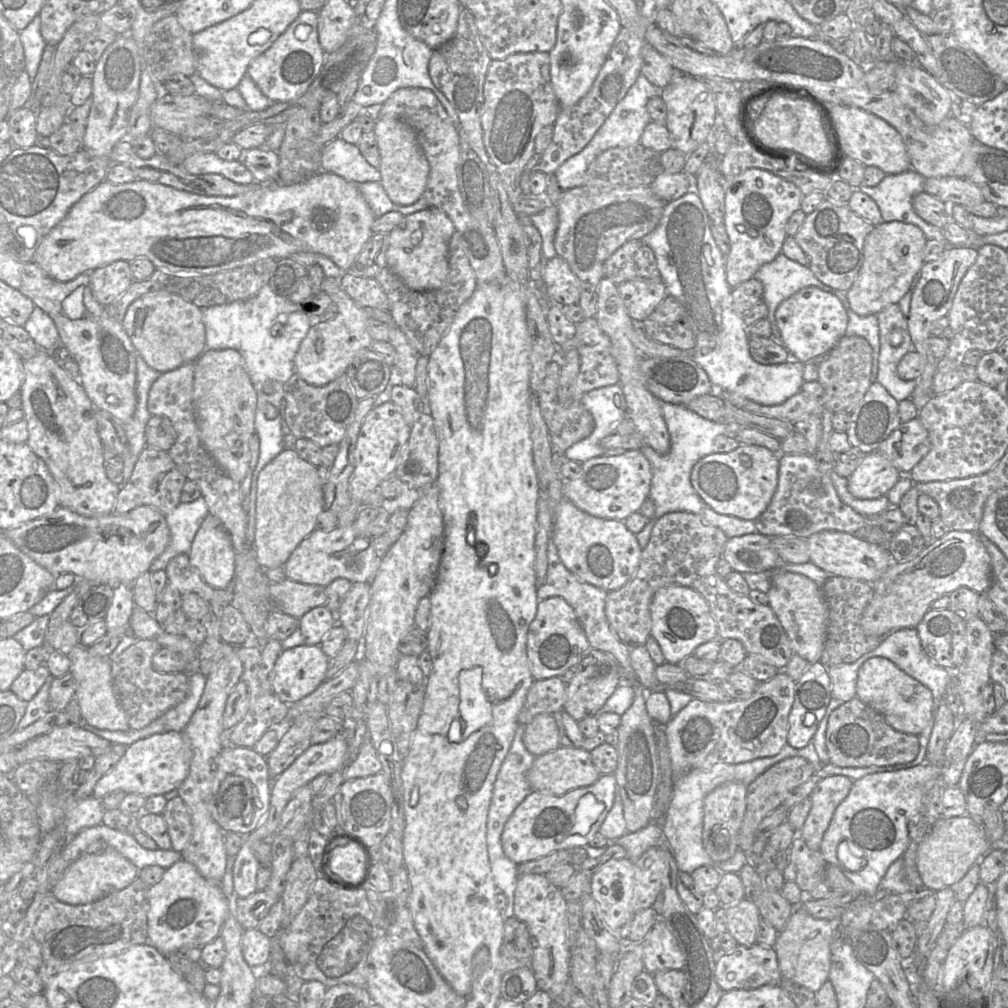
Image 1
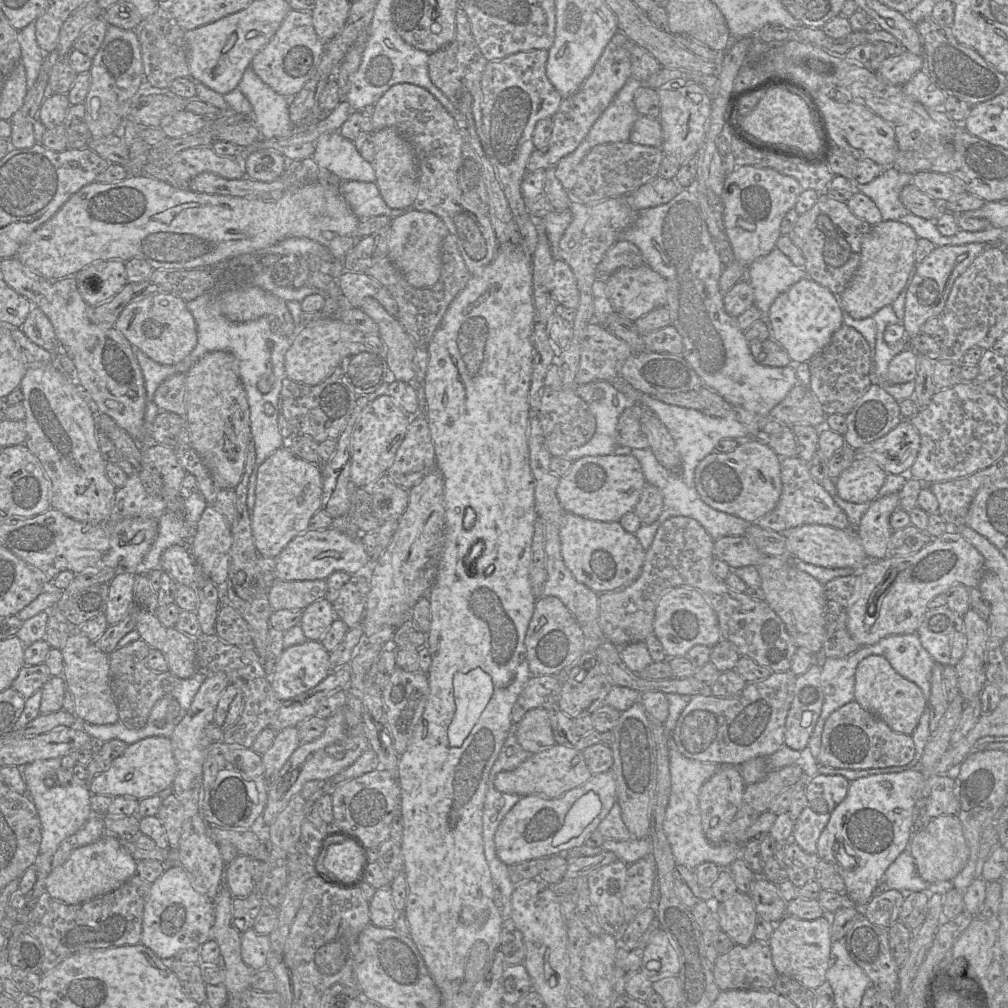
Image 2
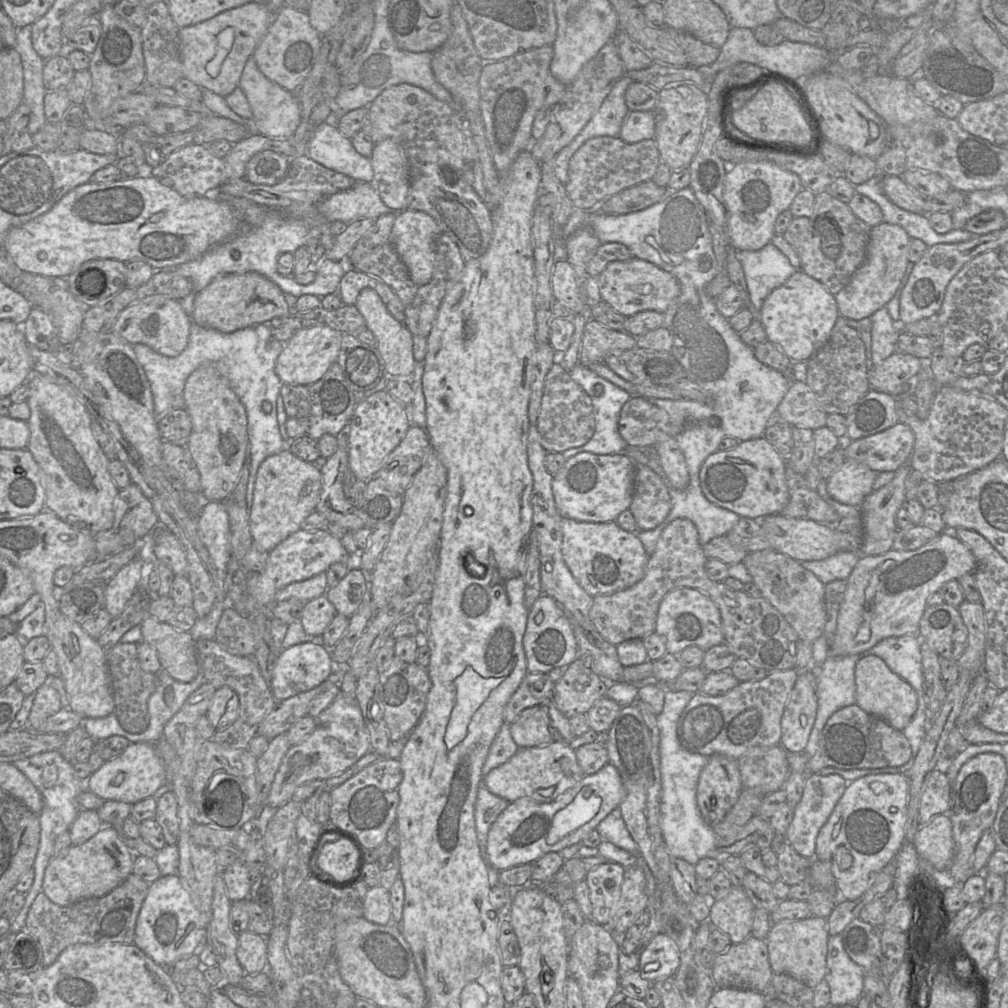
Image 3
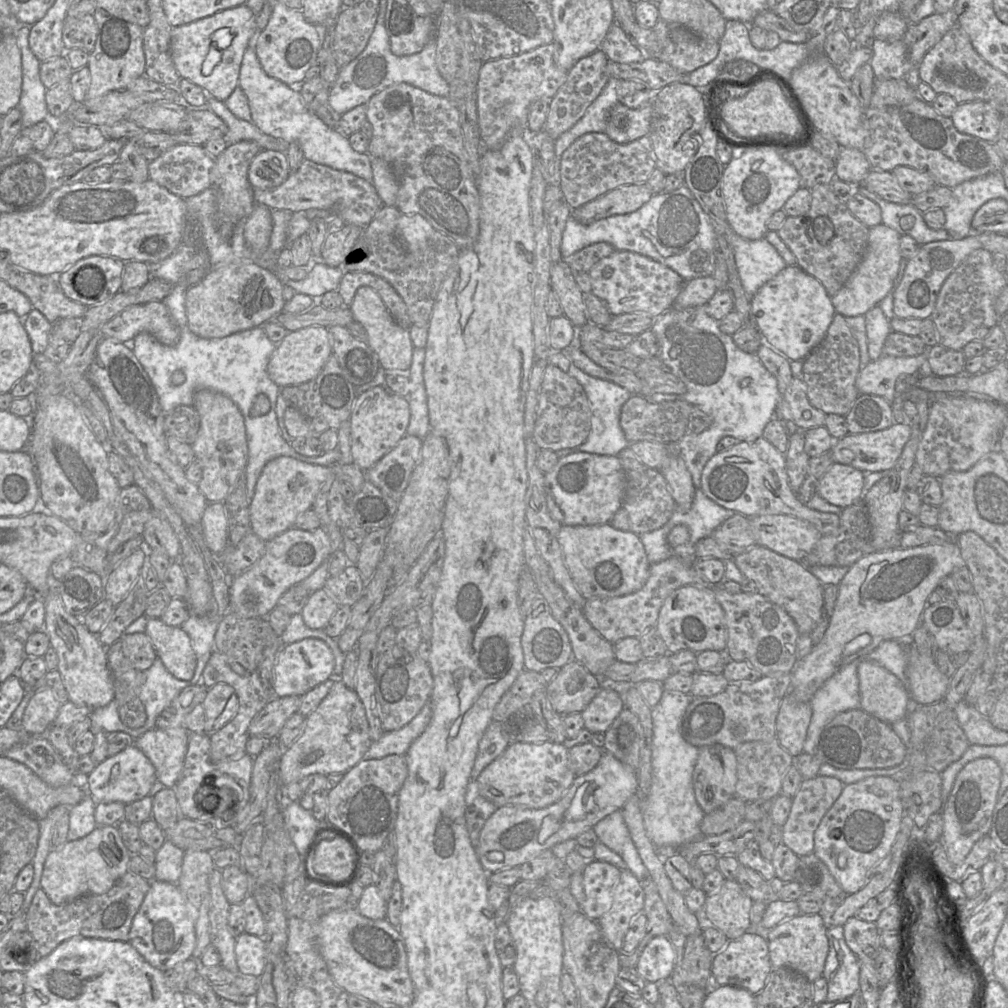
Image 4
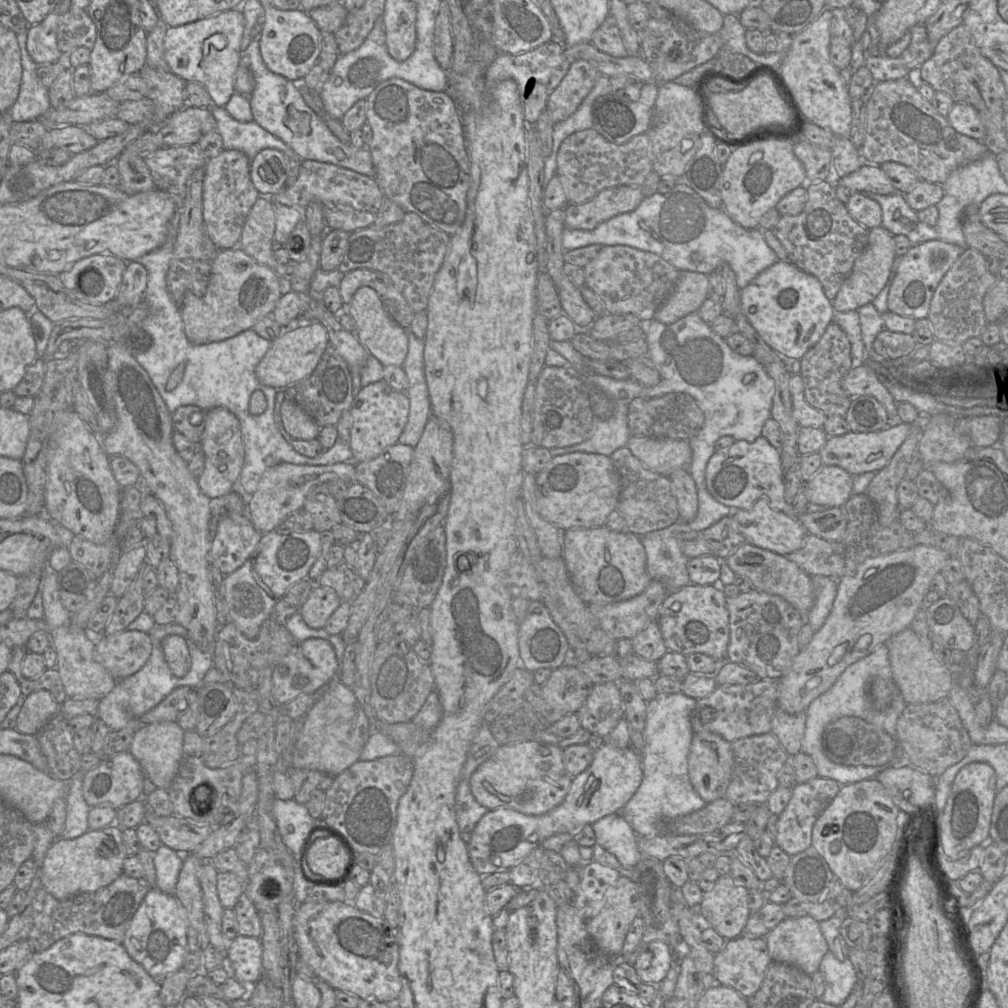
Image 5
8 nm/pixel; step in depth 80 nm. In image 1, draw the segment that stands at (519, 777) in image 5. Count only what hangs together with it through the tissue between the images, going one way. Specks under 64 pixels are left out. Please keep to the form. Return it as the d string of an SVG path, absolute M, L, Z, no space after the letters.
M563 747L535 757L526 774L533 791L561 796L570 790L590 786L600 777L600 772L594 766L590 751L579 747Z

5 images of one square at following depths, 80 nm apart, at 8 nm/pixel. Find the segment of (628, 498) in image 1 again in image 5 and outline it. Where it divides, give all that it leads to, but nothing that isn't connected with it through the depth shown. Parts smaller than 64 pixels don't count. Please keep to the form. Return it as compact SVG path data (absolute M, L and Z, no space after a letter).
M573 452L554 456L546 467L536 474L538 512L562 531L576 528L604 526L609 514L617 510L621 482L610 456Z

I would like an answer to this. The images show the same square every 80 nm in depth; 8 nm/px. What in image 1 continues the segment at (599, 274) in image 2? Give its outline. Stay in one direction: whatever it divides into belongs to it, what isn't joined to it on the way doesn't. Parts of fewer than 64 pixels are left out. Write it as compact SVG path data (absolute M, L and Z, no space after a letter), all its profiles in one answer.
M630 240L603 264L603 278L619 285L632 280L663 282L653 250L641 240Z

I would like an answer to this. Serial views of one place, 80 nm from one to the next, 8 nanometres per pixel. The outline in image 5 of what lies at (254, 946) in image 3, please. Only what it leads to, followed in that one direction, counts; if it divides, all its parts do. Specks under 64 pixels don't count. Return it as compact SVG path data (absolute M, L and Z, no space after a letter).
M240 936L232 940L226 955L240 983L256 983L262 976L262 943L260 938Z

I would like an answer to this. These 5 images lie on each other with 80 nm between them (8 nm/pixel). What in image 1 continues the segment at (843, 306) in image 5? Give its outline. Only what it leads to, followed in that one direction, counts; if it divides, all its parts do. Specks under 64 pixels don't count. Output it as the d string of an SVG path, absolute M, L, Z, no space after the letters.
M891 221L875 226L864 242L861 269L847 291L851 309L859 316L877 315L887 306L898 303L924 264L926 242L927 238L922 230L913 224Z

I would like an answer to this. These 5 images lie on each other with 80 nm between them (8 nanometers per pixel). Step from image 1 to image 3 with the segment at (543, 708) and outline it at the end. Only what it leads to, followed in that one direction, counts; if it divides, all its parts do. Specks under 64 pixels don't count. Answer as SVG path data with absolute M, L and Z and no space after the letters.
M528 672L504 709L504 722L512 723L526 708L552 701L554 685L548 673Z

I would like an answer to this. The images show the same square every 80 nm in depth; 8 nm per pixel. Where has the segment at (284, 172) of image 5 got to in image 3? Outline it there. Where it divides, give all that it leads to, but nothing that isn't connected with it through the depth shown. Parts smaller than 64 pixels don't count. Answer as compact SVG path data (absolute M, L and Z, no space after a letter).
M262 151L247 162L245 178L253 184L275 185L286 176L289 160L276 152Z

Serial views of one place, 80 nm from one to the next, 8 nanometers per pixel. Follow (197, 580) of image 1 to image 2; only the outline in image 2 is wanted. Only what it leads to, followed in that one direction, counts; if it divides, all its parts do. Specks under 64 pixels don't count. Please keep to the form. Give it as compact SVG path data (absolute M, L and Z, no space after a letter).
M184 544L168 547L161 555L160 567L178 583L194 589L196 566L194 557Z

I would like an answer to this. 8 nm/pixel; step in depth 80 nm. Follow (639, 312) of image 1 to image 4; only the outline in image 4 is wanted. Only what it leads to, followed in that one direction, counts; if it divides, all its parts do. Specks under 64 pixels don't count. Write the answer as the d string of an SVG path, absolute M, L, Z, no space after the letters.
M616 250L599 260L588 272L592 293L608 308L612 316L646 312L656 317L673 306L685 280L674 270L647 256Z

